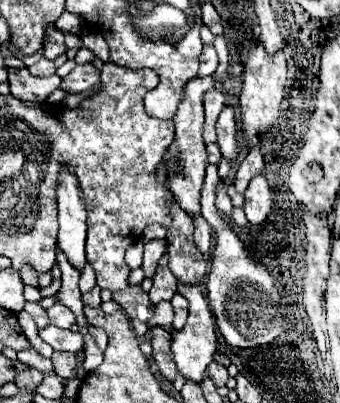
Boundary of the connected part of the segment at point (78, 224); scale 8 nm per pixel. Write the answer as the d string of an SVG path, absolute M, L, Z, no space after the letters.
M62 167L56 181L58 203L58 245L66 253L68 261L80 271L86 263L86 209L78 179Z

